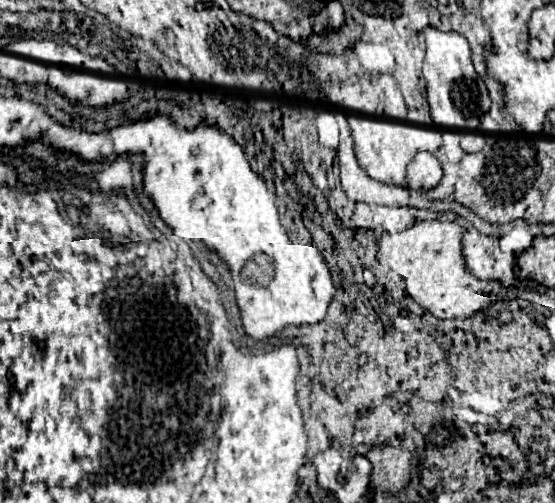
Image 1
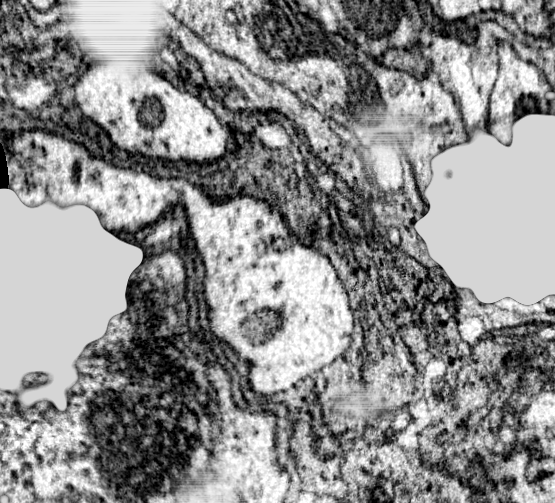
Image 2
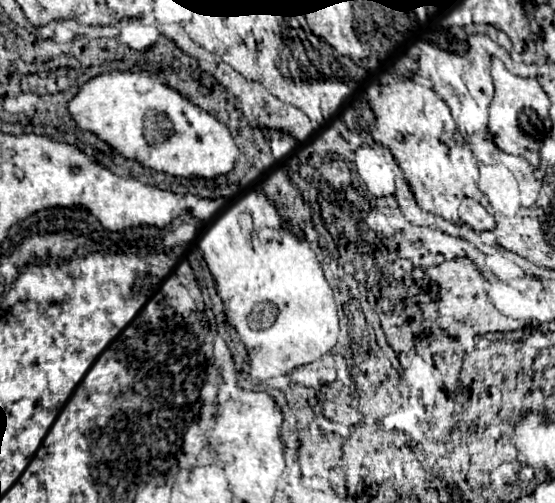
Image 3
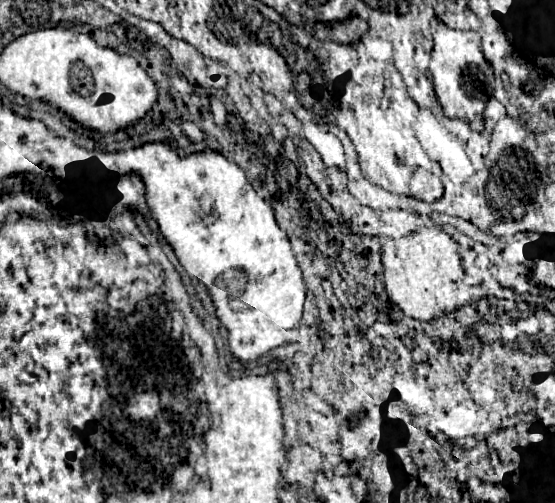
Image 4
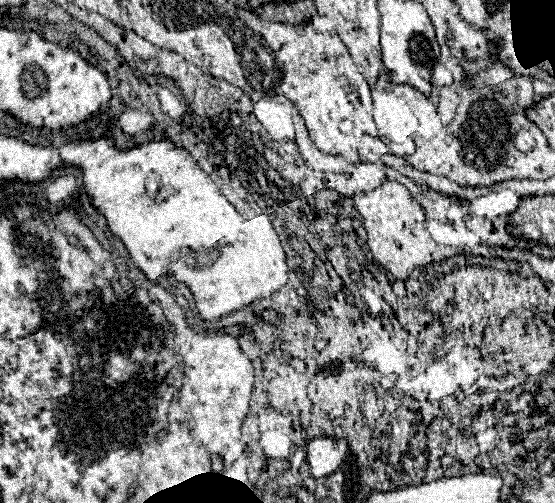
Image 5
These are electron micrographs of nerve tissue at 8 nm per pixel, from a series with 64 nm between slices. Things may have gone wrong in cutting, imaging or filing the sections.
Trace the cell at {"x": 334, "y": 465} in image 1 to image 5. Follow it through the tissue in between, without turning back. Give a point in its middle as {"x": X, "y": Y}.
{"x": 325, "y": 456}

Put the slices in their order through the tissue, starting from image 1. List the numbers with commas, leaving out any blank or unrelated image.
1, 4, 5, 3, 2

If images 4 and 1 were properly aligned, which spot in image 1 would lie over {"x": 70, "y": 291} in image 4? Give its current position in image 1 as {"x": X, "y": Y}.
{"x": 77, "y": 266}

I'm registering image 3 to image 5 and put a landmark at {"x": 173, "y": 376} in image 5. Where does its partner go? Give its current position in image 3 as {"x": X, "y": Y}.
{"x": 217, "y": 417}

